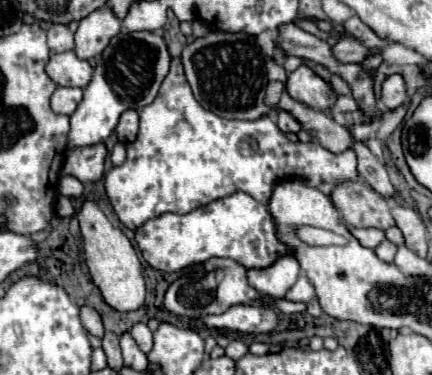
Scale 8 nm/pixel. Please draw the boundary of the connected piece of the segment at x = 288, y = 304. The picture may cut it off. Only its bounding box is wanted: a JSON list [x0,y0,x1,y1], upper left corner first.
[278,299,306,315]

